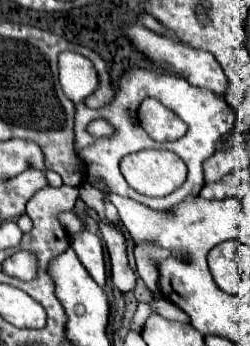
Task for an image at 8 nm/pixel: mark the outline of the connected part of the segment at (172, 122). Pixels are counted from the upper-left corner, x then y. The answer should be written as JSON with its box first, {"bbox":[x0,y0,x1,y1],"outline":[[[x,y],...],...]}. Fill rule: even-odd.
{"bbox":[139,96,187,142],"outline":[[[151,96],[141,102],[139,120],[153,140],[161,140],[161,142],[177,140],[187,132],[187,124],[169,108],[165,108],[157,98]]]}

